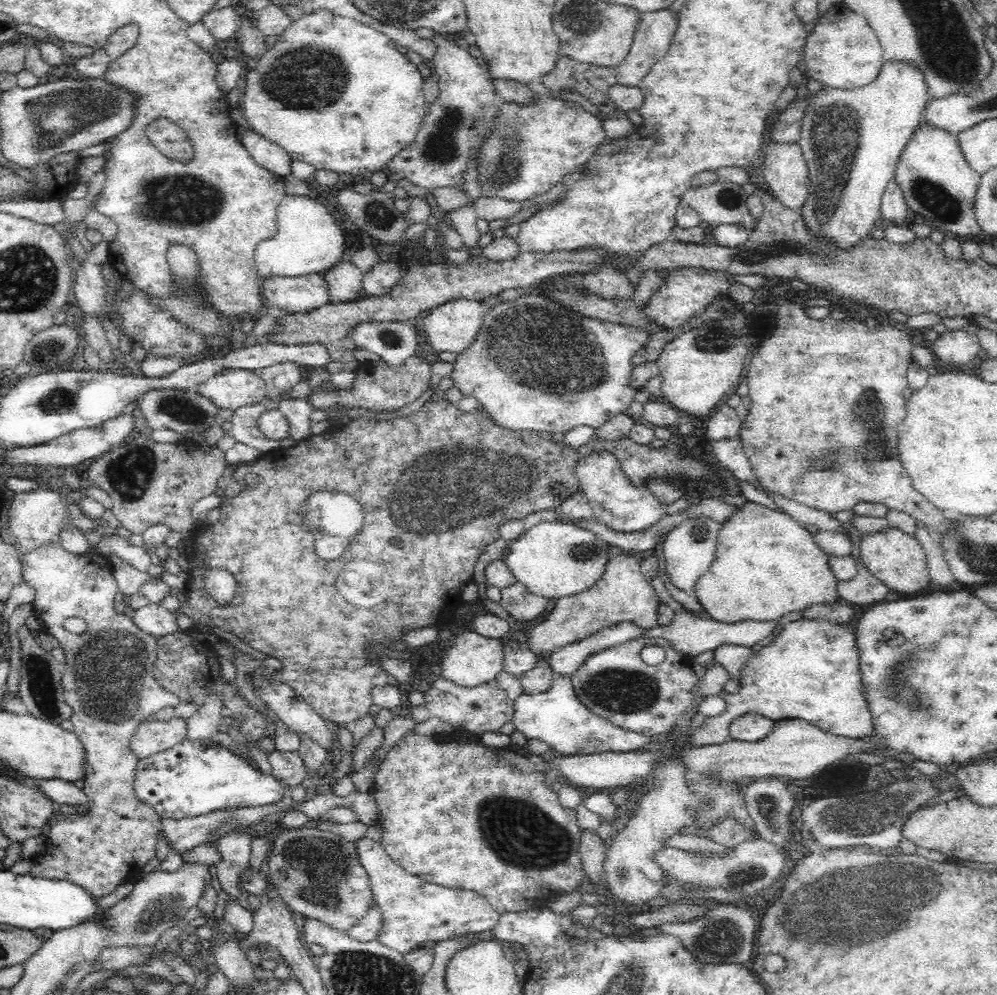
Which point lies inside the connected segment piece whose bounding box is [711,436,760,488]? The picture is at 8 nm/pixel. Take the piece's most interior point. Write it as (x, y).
(729, 452)

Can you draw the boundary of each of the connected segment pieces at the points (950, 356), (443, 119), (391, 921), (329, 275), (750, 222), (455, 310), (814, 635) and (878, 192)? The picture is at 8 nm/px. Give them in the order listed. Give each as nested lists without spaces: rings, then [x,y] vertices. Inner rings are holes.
[[[963,328],[940,335],[932,348],[942,362],[960,366],[978,362],[977,354],[981,346],[976,332]]]
[[[436,33],[432,36],[432,42],[436,45],[436,52],[428,63],[438,81],[440,94],[437,100],[431,106],[428,106],[428,114],[422,121],[420,132],[418,132],[415,140],[390,160],[390,164],[386,164],[385,167],[390,172],[403,175],[402,178],[407,178],[416,186],[428,188],[430,191],[440,187],[460,186],[464,182],[463,174],[467,172],[467,164],[470,158],[476,160],[477,148],[480,148],[480,144],[484,142],[484,136],[488,134],[489,118],[494,116],[499,105],[489,72],[476,63],[468,49],[456,46],[452,38],[442,33]]]
[[[360,838],[355,847],[358,860],[369,876],[372,900],[382,914],[382,928],[376,939],[385,948],[404,956],[422,948],[426,942],[438,943],[460,934],[492,931],[498,924],[501,914],[476,892],[438,886],[406,872],[386,854],[382,844],[372,838]]]
[[[351,261],[340,262],[327,270],[323,279],[332,304],[354,302],[364,297],[363,272]]]
[[[730,181],[714,182],[710,186],[688,189],[679,196],[700,219],[721,227],[736,226],[753,231],[756,219],[747,208],[747,194],[742,185]]]
[[[458,298],[432,307],[424,317],[424,337],[438,353],[459,355],[475,340],[484,322],[481,301]]]
[[[803,618],[796,620],[796,622],[790,622],[784,626],[784,630],[779,632],[777,638],[764,646],[762,650],[752,653],[740,667],[738,682],[740,682],[740,690],[736,694],[722,694],[720,698],[726,702],[726,708],[720,716],[706,716],[704,722],[694,730],[694,734],[691,736],[691,748],[704,748],[704,746],[714,746],[714,744],[720,744],[730,739],[730,724],[746,714],[756,714],[768,718],[772,721],[783,721],[784,719],[802,719],[806,722],[820,727],[822,730],[842,735],[850,738],[867,737],[870,733],[874,732],[874,726],[872,722],[872,713],[870,713],[870,705],[868,705],[867,694],[863,691],[864,684],[862,679],[862,671],[860,671],[860,655],[858,652],[858,639],[856,639],[856,622],[846,622],[846,624],[835,624],[829,622],[829,620],[812,620],[810,618]]]
[[[882,59],[882,66],[880,66],[880,71],[878,71],[878,76],[860,86],[860,88],[848,88],[848,89],[838,89],[830,88],[824,86],[822,90],[818,90],[816,94],[810,96],[808,100],[808,106],[804,110],[804,114],[800,117],[800,142],[799,146],[803,152],[803,157],[807,162],[807,167],[809,170],[809,181],[810,188],[808,191],[808,196],[806,203],[801,209],[802,217],[804,218],[804,223],[812,229],[812,233],[828,237],[838,245],[838,247],[849,247],[850,245],[855,245],[860,239],[870,238],[870,232],[874,228],[875,223],[881,218],[880,213],[880,200],[886,185],[889,183],[889,178],[892,178],[894,172],[897,170],[897,162],[901,154],[903,154],[904,148],[908,145],[908,142],[913,138],[916,130],[920,128],[920,118],[922,112],[926,107],[926,103],[930,99],[928,95],[927,78],[925,78],[923,70],[917,68],[914,63],[910,61],[904,61],[904,59]]]

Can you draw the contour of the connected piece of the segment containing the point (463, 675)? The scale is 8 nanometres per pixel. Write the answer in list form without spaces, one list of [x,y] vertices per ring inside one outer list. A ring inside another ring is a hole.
[[[464,630],[453,640],[450,649],[441,658],[441,676],[458,686],[474,688],[486,684],[497,677],[503,670],[504,644],[497,638],[488,638],[472,630]]]

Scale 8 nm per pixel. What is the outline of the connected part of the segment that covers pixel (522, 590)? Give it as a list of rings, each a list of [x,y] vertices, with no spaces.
[[[520,582],[501,590],[500,603],[518,623],[536,619],[544,613],[548,599],[531,594]]]

